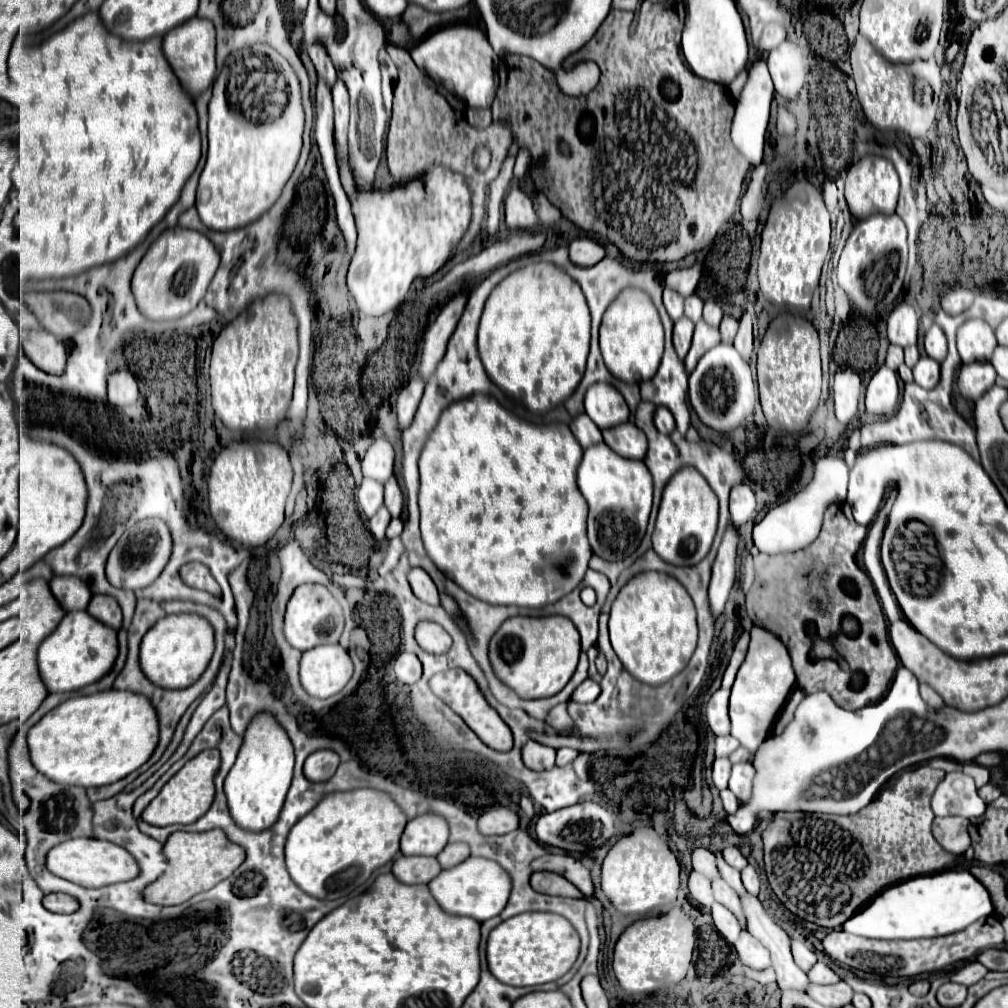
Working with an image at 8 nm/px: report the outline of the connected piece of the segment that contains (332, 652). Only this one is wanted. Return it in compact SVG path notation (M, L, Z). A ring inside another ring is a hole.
M319 645L301 655L299 681L317 699L337 695L351 679L353 663L341 645Z

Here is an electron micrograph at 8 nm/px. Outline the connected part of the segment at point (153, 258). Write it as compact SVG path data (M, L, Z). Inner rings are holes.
M183 227L165 229L147 249L131 281L139 311L151 321L167 321L187 315L203 299L217 267L219 253L203 233Z

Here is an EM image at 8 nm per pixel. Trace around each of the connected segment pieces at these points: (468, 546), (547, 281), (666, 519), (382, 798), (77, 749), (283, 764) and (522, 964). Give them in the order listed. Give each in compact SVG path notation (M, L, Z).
M473 395L467 399L461 399L453 405L449 405L429 435L423 453L419 457L419 473L421 473L421 489L419 489L419 509L421 509L421 537L425 551L429 559L437 565L445 577L455 581L461 589L465 589L469 595L489 603L489 605L517 605L517 607L531 607L531 609L541 609L549 603L559 601L565 597L569 591L573 591L581 577L585 575L589 568L591 559L591 547L587 537L587 503L583 495L579 493L579 487L575 483L575 473L581 461L583 449L577 445L577 439L569 431L565 423L549 423L549 425L533 425L527 421L521 421L519 417L511 415L507 409L503 409L495 397L491 395Z
M531 263L527 267L521 267L517 271L513 271L509 277L505 277L489 295L485 309L483 309L483 317L481 317L481 325L479 325L479 355L483 361L483 367L487 371L487 375L491 377L491 381L505 393L513 395L515 399L523 401L531 411L549 411L553 407L557 407L559 403L563 403L573 389L577 389L583 371L585 371L585 361L587 361L587 353L589 353L589 331L591 331L591 317L589 317L589 309L587 309L587 301L585 295L581 293L581 287L577 285L577 281L573 281L565 271L557 269L553 263Z
M693 467L677 471L663 489L659 515L653 531L655 553L677 567L697 565L711 549L713 537L717 533L717 497L709 483Z
M355 789L325 795L319 805L293 825L285 845L285 863L293 883L311 897L341 899L363 885L377 867L399 851L405 815L395 801L377 789Z
M101 691L73 697L49 711L29 729L33 767L61 785L111 785L139 769L159 741L157 715L147 697L129 691Z
M259 713L245 731L237 761L225 779L225 795L233 821L243 831L265 831L277 823L293 777L293 745L269 713Z
M521 913L499 923L487 939L489 971L505 985L533 987L561 979L579 955L579 935L573 925L553 913Z

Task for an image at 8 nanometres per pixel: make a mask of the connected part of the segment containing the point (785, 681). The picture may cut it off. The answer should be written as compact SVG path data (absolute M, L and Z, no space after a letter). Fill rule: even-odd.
M753 627L749 651L747 651L743 665L739 667L737 679L731 689L731 703L729 703L731 735L751 755L767 739L769 729L771 729L771 725L773 725L779 709L783 707L793 685L795 685L795 673L793 673L791 659L789 659L785 645L767 629Z

